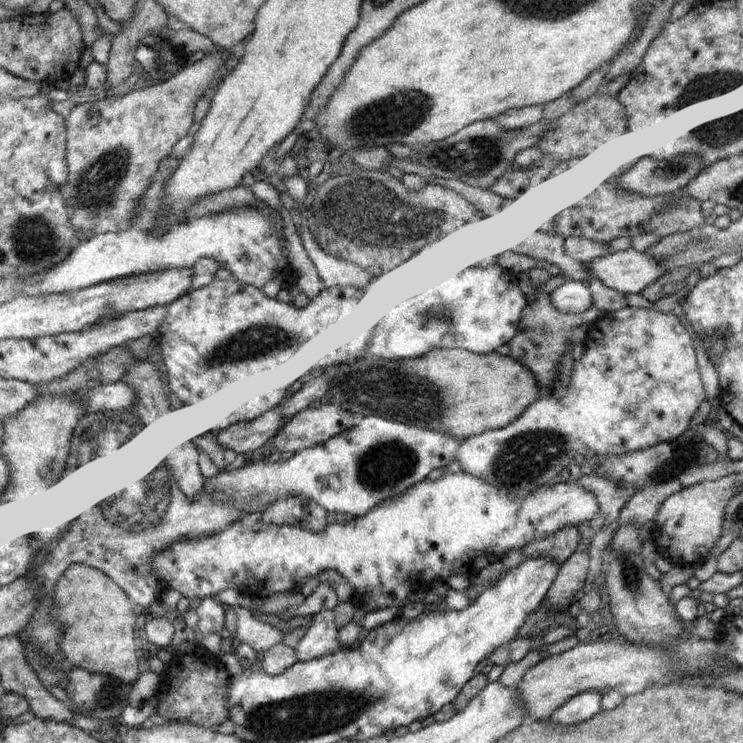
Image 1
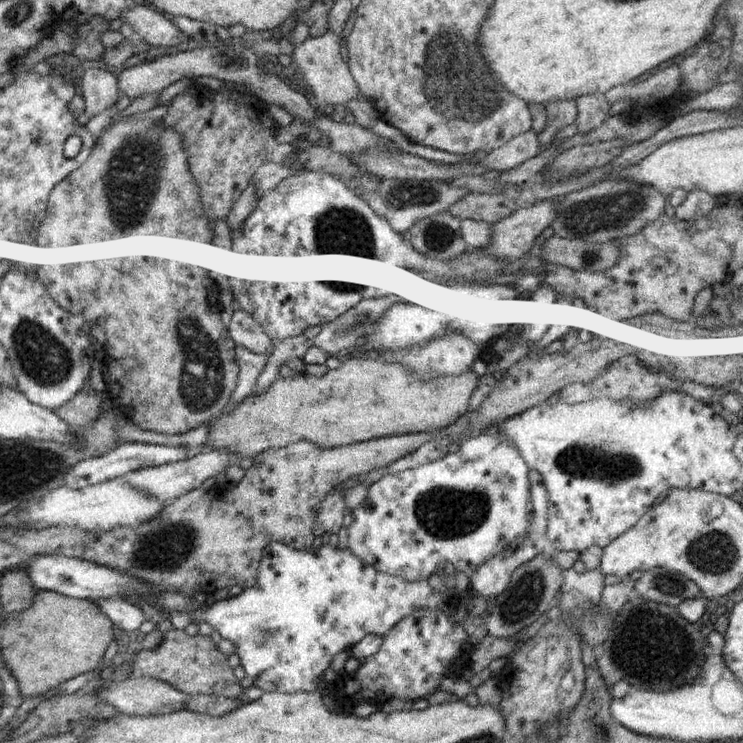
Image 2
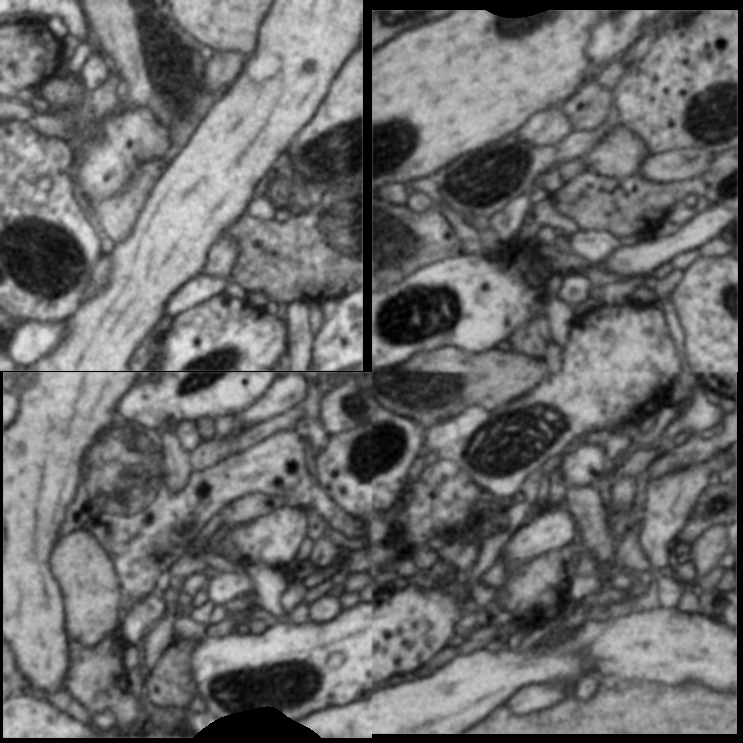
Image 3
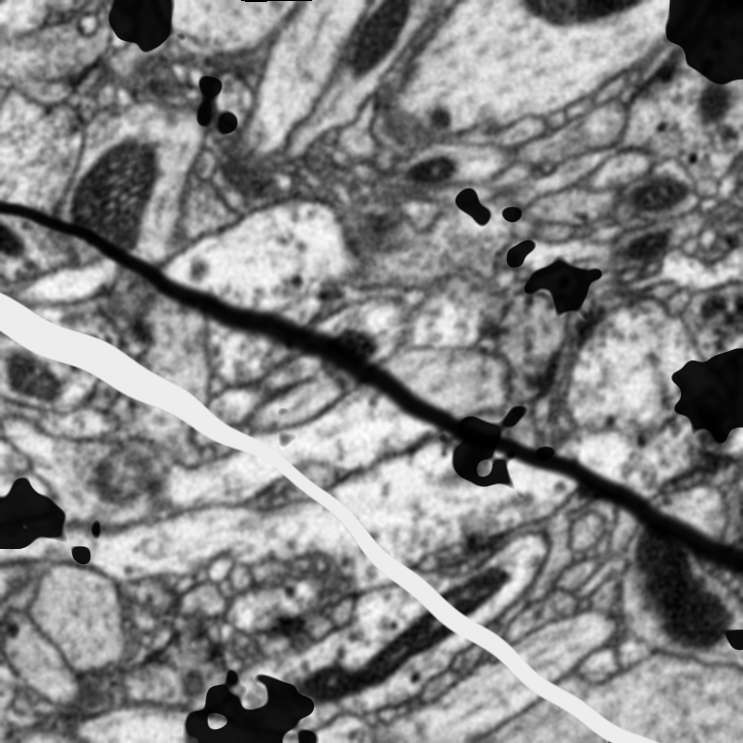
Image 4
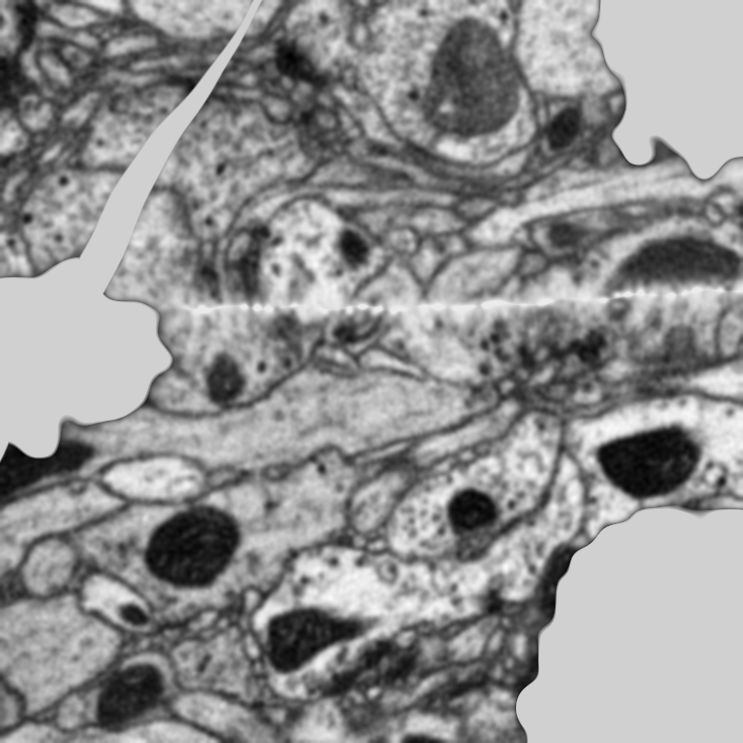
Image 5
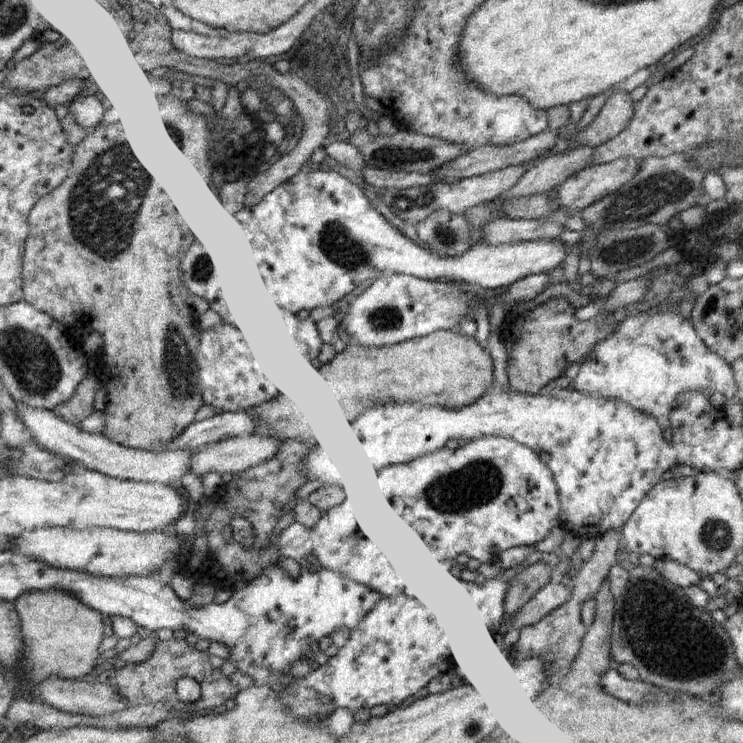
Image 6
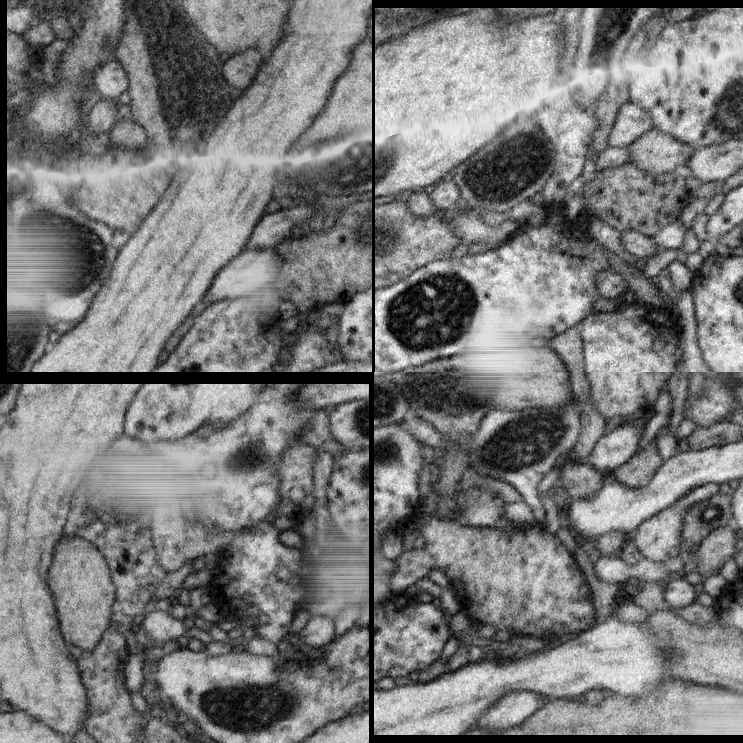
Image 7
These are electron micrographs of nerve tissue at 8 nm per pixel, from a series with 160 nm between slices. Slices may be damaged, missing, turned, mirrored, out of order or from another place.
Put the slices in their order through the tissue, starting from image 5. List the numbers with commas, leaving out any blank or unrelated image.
5, 2, 6, 4, 1, 3, 7

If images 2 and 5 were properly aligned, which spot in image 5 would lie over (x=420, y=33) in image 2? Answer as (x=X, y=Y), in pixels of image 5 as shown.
(x=420, y=45)

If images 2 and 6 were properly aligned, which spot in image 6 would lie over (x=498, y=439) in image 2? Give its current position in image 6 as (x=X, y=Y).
(x=508, y=423)

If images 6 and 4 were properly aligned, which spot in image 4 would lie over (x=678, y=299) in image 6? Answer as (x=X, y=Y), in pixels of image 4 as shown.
(x=665, y=306)

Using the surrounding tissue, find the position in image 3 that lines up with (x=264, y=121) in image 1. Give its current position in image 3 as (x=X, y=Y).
(x=264, y=135)

